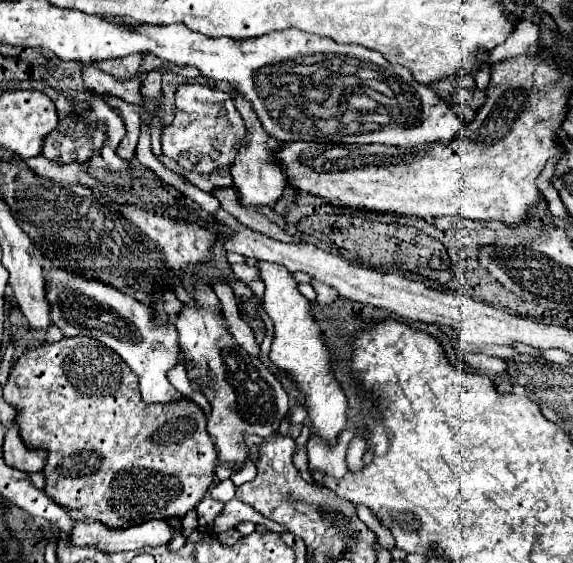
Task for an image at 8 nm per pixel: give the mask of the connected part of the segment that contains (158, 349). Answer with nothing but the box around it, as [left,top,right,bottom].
[46,268,188,404]

